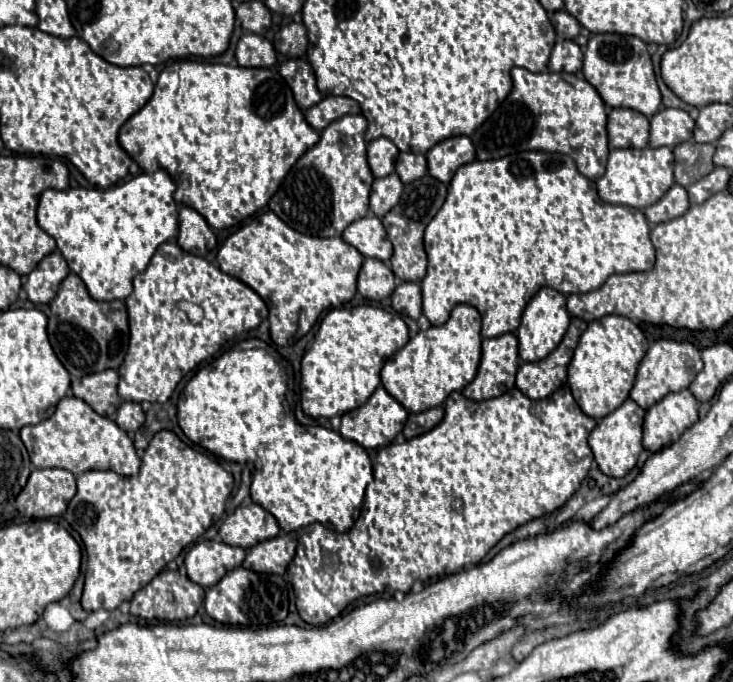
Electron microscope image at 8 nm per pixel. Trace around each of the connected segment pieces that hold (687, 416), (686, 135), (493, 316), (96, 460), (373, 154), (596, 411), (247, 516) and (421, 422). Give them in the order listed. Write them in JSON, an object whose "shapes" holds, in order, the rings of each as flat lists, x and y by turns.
{"shapes":[[[689,389,669,393,645,413,643,445,651,453,673,445,697,421,697,399]],[[661,109,659,113,655,113,651,117,651,147,675,147,681,141,691,141,693,139,693,129,695,129,695,121,691,119,691,115,683,109]],[[545,151,473,161,457,169,443,207,425,229,425,251,429,265,421,281,423,315,431,325,443,325,455,303,473,305,483,317,483,337,517,331,525,305,541,287,553,287,565,295,587,293,599,289,613,273,649,271,655,265,655,249,643,211,603,203,593,181,577,171,569,155]],[[73,395,63,397,49,419,23,427,21,441,37,469,61,467,73,475,81,475,91,469,111,469,119,475,137,475,141,465,129,435,115,421,95,413,85,401]],[[379,137,371,141,367,145,367,159,369,159,371,173,375,177,387,177,389,173,393,173,397,153,399,149,387,137]],[[607,315,589,323,569,363,569,387,585,415,603,419,629,397,637,367,647,351,645,343,643,331,627,317]],[[251,503,247,507,237,507,235,513,223,521,219,535,227,545,249,549,257,545,257,541,277,537,279,525,269,511,265,511,261,505]],[[433,407,433,409,423,411,423,413,409,413,403,435,407,439,423,435,429,429,433,429,437,423,441,423,441,419,443,419,443,407]]]}

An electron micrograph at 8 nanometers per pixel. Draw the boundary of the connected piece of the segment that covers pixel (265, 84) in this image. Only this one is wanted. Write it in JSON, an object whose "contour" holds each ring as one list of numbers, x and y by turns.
{"contour":[[177,59,167,65,155,83,153,97,139,109,119,131,121,147,147,173,157,169,169,171,177,185,175,201,193,207,213,229,237,225,247,215,251,217,269,203,279,189,287,171,297,159,319,141,315,131,297,107,291,89,275,69,247,69,239,65,201,63]]}

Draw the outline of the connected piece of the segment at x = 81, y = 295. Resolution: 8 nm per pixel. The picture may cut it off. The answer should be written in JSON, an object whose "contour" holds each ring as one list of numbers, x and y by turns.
{"contour":[[69,273,51,301,47,331,55,355,73,377,85,377,105,369,119,369,129,345,127,307,119,299,95,301,87,293,85,283,75,273]]}

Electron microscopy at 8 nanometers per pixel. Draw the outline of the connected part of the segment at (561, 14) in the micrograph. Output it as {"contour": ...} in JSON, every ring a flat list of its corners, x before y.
{"contour":[[559,9,551,15,551,25,559,39,575,39,581,29,579,21,573,15,569,15,565,9]]}

